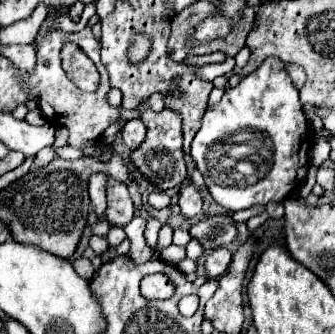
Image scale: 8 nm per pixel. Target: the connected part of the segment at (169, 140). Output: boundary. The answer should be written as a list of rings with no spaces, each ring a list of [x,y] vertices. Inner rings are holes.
[[[146,101],[138,107],[142,109],[142,121],[148,129],[146,133],[146,141],[130,153],[132,163],[142,171],[142,175],[158,189],[166,191],[172,187],[178,187],[184,179],[186,179],[186,163],[184,163],[184,153],[182,153],[182,121],[178,117],[178,113],[164,109],[162,113],[154,113]]]

